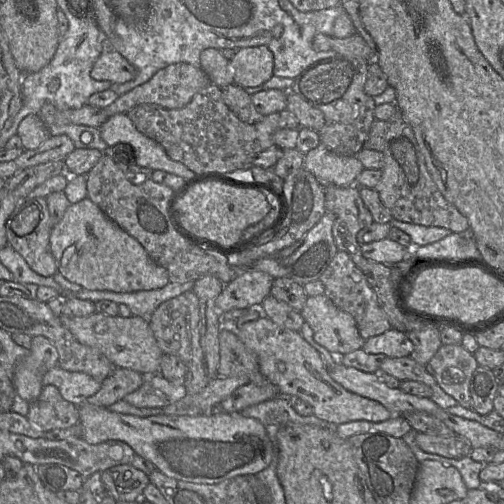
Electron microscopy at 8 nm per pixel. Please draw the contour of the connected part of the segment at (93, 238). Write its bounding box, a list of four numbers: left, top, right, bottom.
[50,198,170,293]

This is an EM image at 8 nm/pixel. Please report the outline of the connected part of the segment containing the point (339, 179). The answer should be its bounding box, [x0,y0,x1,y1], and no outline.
[303,143,364,187]

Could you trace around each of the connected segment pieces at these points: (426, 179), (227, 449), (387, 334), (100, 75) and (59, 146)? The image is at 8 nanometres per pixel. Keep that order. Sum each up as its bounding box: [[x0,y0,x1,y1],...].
[[375,108,470,233],[78,403,276,484],[362,328,414,358],[90,49,136,84],[14,135,75,170]]

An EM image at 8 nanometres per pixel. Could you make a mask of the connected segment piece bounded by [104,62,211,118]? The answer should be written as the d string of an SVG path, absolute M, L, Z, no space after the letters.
M182 62L170 64L157 71L153 77L144 84L118 96L113 103L104 108L104 112L109 118L118 113L127 113L130 109L140 104L156 104L167 109L181 108L185 106L197 92L209 84L211 84L210 79L201 67Z

